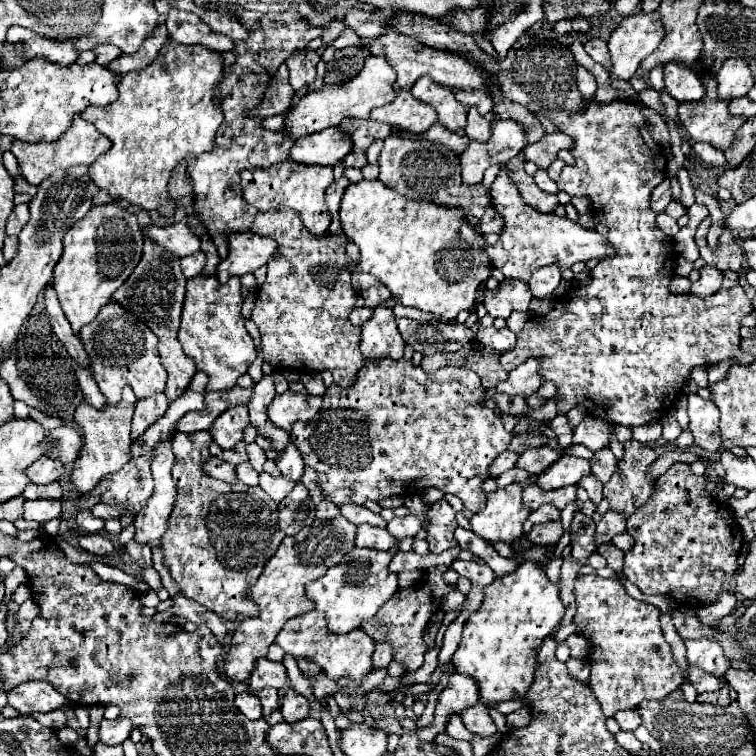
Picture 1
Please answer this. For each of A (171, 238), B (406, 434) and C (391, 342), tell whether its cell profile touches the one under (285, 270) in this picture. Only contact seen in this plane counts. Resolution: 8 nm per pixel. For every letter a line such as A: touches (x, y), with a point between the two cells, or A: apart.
A: apart
B: touches (354, 379)
C: touches (359, 344)

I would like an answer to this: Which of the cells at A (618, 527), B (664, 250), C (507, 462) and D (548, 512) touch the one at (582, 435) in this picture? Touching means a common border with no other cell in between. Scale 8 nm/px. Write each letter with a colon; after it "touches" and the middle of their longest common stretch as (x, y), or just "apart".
A: apart
B: touches (600, 417)
C: apart
D: apart

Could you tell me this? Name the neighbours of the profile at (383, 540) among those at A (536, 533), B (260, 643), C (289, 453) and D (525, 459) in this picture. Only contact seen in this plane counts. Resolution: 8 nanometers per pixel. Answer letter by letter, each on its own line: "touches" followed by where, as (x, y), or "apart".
A: apart
B: touches (354, 536)
C: apart
D: apart

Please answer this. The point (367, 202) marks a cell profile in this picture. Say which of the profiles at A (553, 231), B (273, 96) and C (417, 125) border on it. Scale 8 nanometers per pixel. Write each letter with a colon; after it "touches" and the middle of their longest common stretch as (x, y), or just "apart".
A: touches (488, 256)
B: apart
C: apart

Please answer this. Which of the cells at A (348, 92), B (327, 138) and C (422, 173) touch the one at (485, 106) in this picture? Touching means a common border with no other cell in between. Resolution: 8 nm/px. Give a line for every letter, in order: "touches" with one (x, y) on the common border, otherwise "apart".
A: apart
B: apart
C: apart

